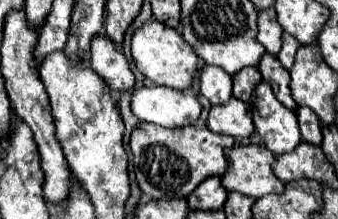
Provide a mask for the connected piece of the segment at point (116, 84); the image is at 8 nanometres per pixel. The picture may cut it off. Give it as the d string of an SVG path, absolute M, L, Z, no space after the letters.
M105 35L99 37L99 41L95 41L91 47L91 69L95 69L95 73L103 77L103 81L115 93L125 93L135 85L135 75L131 73L123 51L111 45Z

